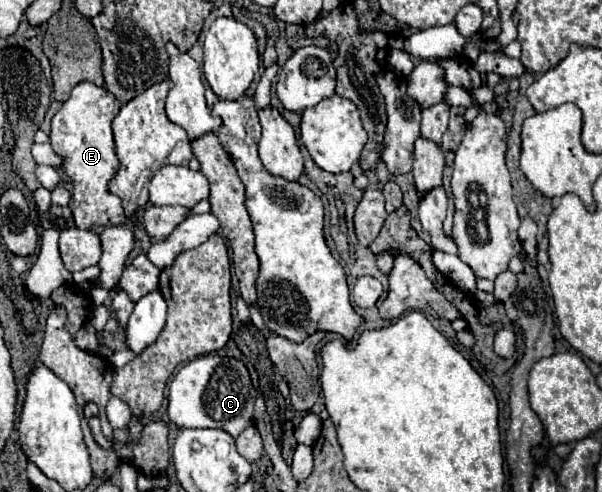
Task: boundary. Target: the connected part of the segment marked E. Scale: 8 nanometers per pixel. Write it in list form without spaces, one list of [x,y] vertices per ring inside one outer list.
[[[82,82],[72,90],[70,98],[52,118],[50,142],[54,152],[64,160],[64,174],[74,186],[70,210],[80,230],[90,230],[94,226],[118,226],[126,220],[118,196],[108,192],[108,184],[120,166],[112,136],[112,120],[118,116],[118,112],[120,104],[106,88]]]

